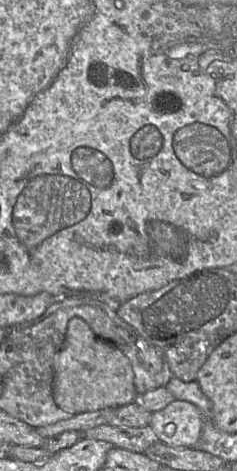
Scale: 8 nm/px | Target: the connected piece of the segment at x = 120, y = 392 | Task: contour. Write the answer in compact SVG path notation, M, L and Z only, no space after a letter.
M80 318L69 320L65 340L56 354L53 398L63 411L77 415L101 409L115 409L138 400L134 373L129 359L107 340L99 338Z

